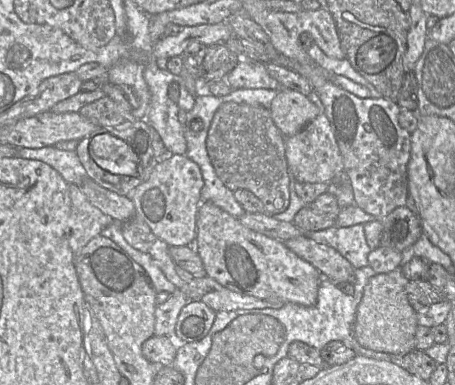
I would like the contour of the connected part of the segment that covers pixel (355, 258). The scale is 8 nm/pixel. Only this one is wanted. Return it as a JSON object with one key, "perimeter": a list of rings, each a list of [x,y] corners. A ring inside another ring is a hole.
{"perimeter":[[[363,224],[349,227],[334,225],[319,231],[303,233],[308,238],[337,250],[354,269],[369,266],[368,255],[371,249],[366,242]]]}

